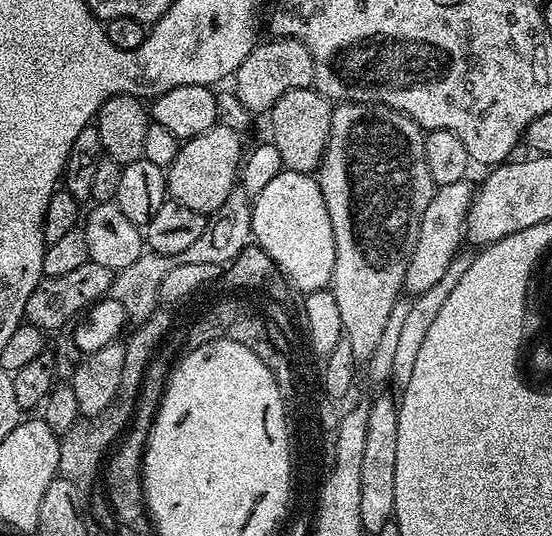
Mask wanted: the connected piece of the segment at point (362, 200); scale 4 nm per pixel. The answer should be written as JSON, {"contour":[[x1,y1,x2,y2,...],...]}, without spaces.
{"contour":[[339,103,330,114,330,137,322,155,322,162,316,169,316,179,322,191,324,206,328,210,328,218,332,218,332,234,336,246,332,291,336,298,336,307,340,309,340,322,344,329,344,338,352,346,354,357,367,358,376,350,376,344,380,339,380,334,384,331,388,316,392,313,394,304,400,299,400,293,406,283,412,250,416,246,416,238,424,218,424,210,428,210,428,202,432,202,436,191,432,182,432,174,428,174,428,162,424,162,424,129,416,122,412,122,412,118,408,118,402,112,392,110,383,104]]}

